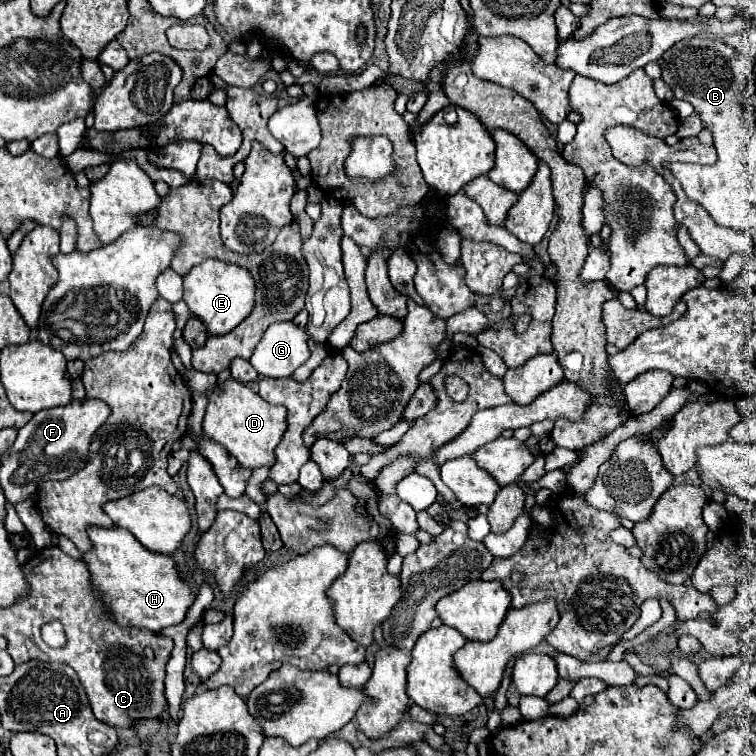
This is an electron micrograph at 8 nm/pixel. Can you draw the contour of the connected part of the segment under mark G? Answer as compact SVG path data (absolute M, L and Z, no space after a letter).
M274 322L258 342L250 364L258 376L284 378L290 376L310 356L308 334L292 322Z

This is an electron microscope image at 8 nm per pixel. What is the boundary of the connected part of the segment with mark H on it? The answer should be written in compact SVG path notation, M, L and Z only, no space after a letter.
M90 528L88 536L94 548L84 554L84 562L92 572L92 584L98 588L100 598L120 626L136 626L158 632L166 626L184 622L196 596L188 582L180 578L172 556L150 552L124 528Z

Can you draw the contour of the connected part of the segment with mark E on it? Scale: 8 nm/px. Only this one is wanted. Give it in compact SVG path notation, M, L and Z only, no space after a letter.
M206 260L184 276L184 302L188 304L188 310L206 324L210 334L228 334L234 330L252 312L254 296L256 282L252 274L236 264Z

